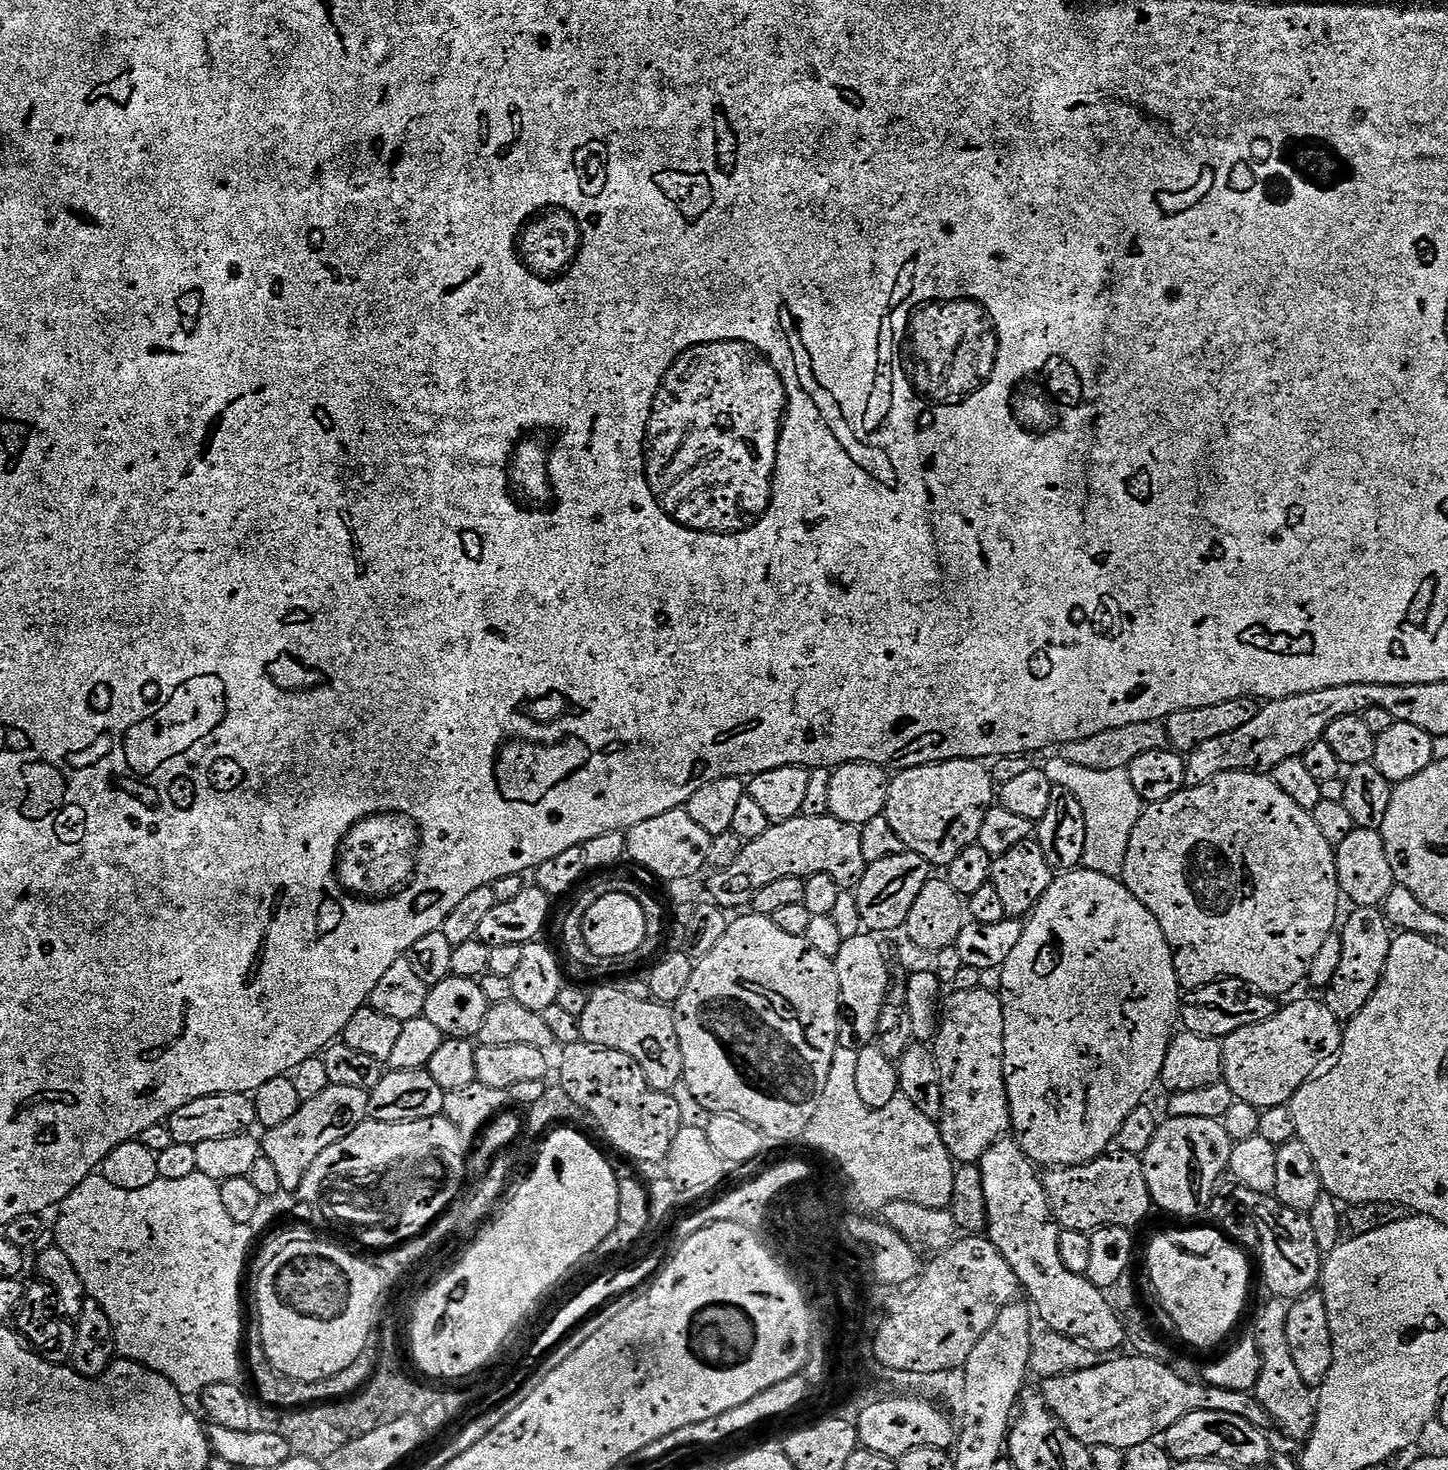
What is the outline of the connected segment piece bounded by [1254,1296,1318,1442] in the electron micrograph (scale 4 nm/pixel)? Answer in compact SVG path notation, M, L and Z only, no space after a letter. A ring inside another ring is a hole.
M1272 1296L1266 1299L1256 1316L1256 1328L1260 1331L1260 1377L1254 1389L1257 1402L1268 1411L1271 1423L1277 1424L1292 1440L1307 1441L1316 1425L1317 1397L1313 1389L1298 1374L1298 1366L1294 1366L1294 1354L1290 1354L1290 1342L1286 1338L1286 1322L1288 1321L1289 1301L1282 1297Z

